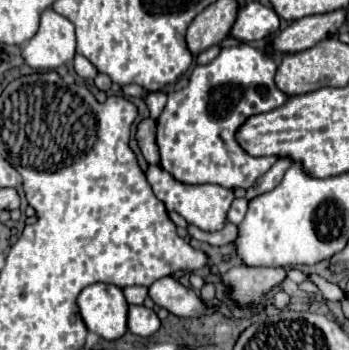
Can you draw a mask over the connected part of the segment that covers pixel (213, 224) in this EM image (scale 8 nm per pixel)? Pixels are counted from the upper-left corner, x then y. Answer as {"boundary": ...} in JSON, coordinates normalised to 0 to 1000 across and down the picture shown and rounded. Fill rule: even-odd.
{"boundary":[[[427,471],[415,500],[421,500],[427,529],[438,534],[438,551],[473,580],[479,603],[507,603],[519,620],[530,620],[536,637],[547,637],[593,666],[616,666],[616,660],[633,660],[645,649],[656,591],[673,569],[662,540],[645,540],[633,529],[599,529],[599,523],[587,523],[587,529],[513,523],[479,489],[467,489],[456,471]]]}

